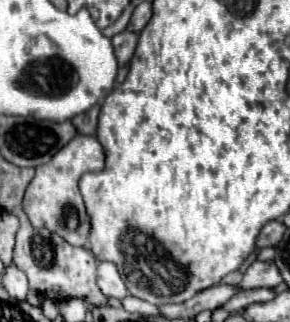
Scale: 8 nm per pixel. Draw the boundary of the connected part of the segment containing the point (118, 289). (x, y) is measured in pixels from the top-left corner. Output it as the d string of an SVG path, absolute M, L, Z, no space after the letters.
M100 262L98 264L98 286L104 296L114 296L114 298L126 298L128 290L116 270L114 264L110 262Z

